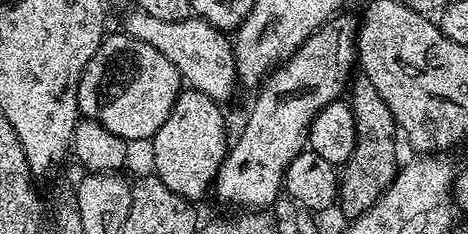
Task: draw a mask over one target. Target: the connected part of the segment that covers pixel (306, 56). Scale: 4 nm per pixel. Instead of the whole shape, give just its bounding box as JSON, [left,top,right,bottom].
[215,16,358,208]

